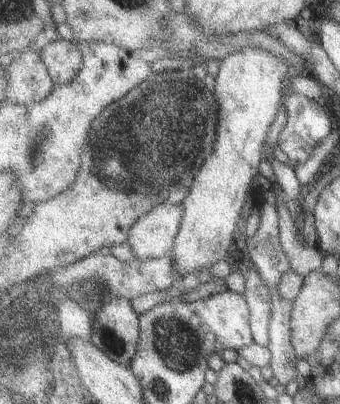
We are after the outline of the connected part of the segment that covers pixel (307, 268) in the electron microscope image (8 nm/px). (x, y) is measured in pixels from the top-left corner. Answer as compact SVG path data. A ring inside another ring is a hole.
M272 179L272 184L277 185L278 197L278 213L280 213L280 241L282 241L284 251L292 271L308 277L310 273L321 269L324 263L324 253L319 249L318 245L310 247L303 241L302 235L298 232L293 217L288 209L288 201L282 186L276 179Z

